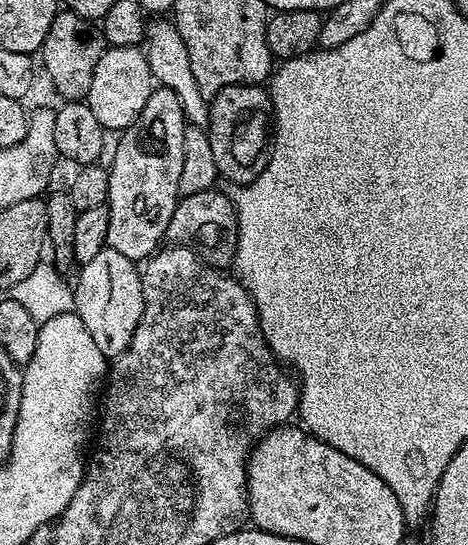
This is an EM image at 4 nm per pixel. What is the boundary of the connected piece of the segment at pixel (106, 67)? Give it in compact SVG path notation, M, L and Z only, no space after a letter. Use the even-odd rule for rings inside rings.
M106 47L93 70L89 94L85 103L103 130L122 131L135 120L155 89L154 76L149 70L146 51L133 47Z

